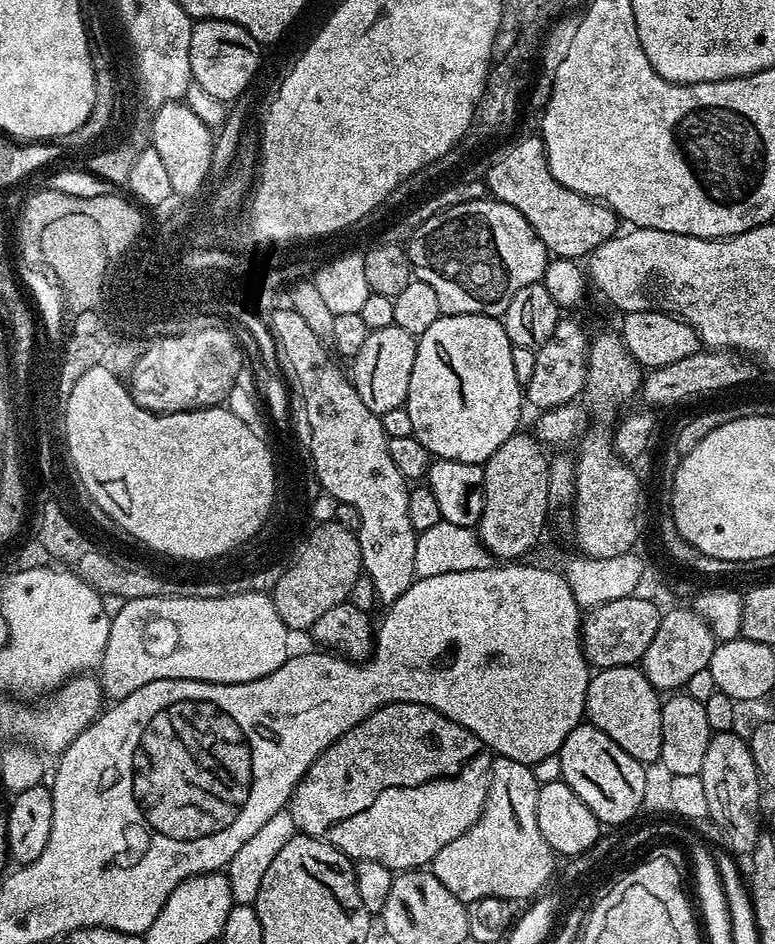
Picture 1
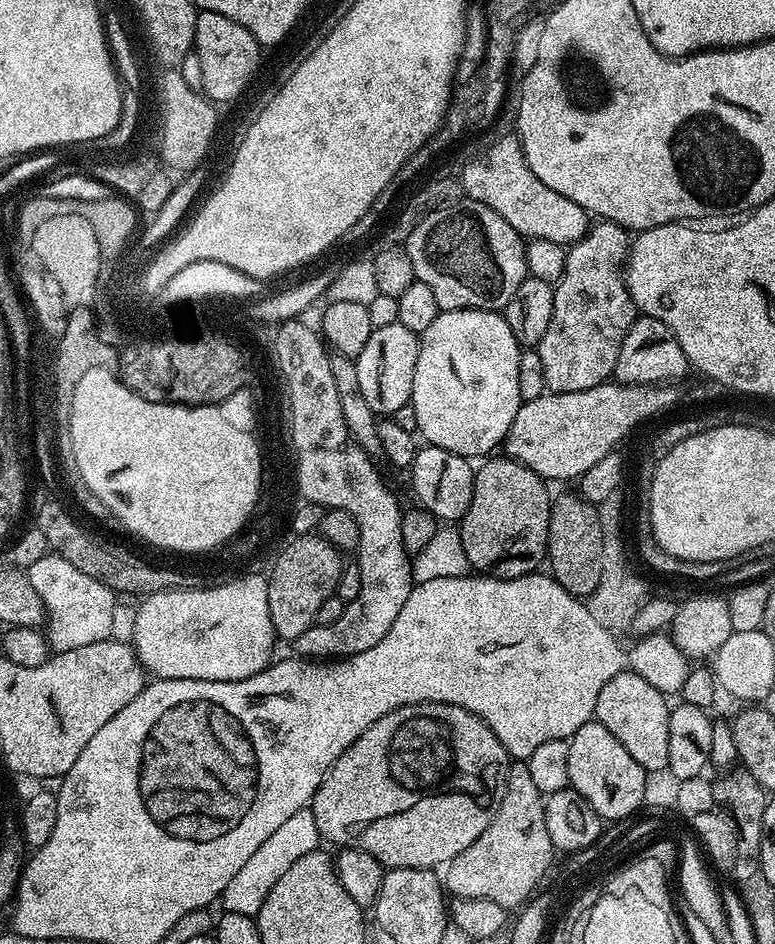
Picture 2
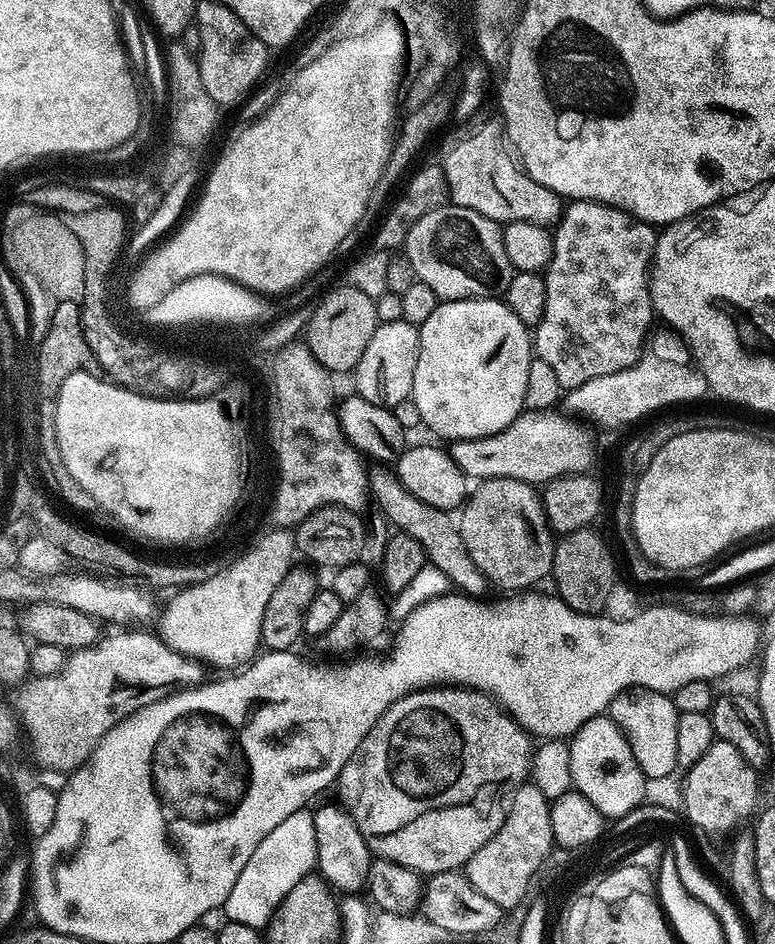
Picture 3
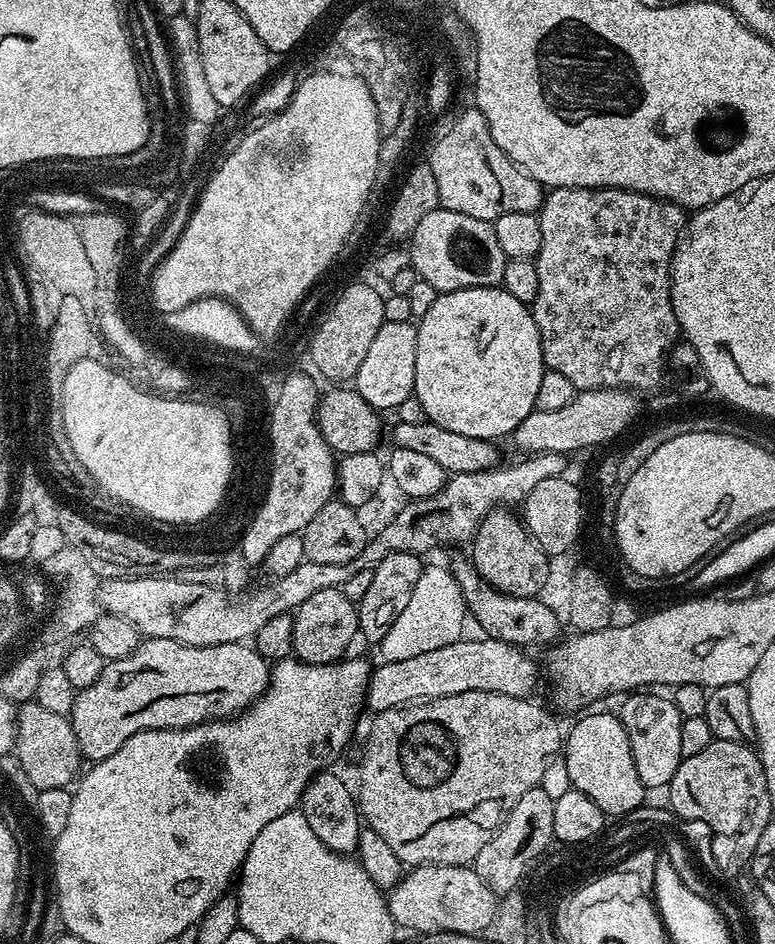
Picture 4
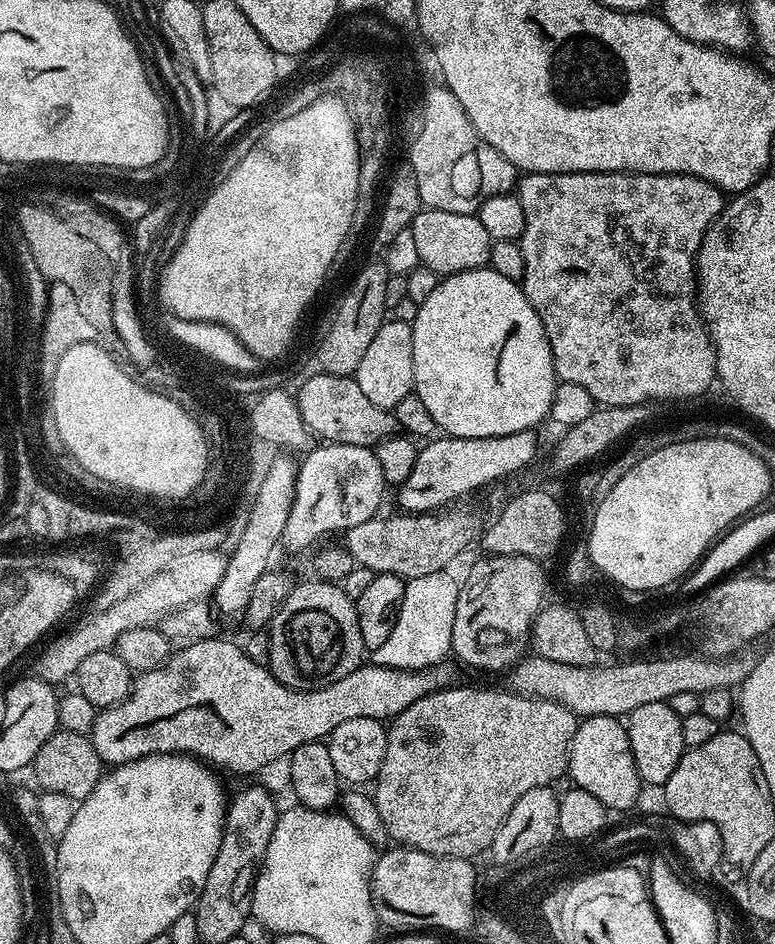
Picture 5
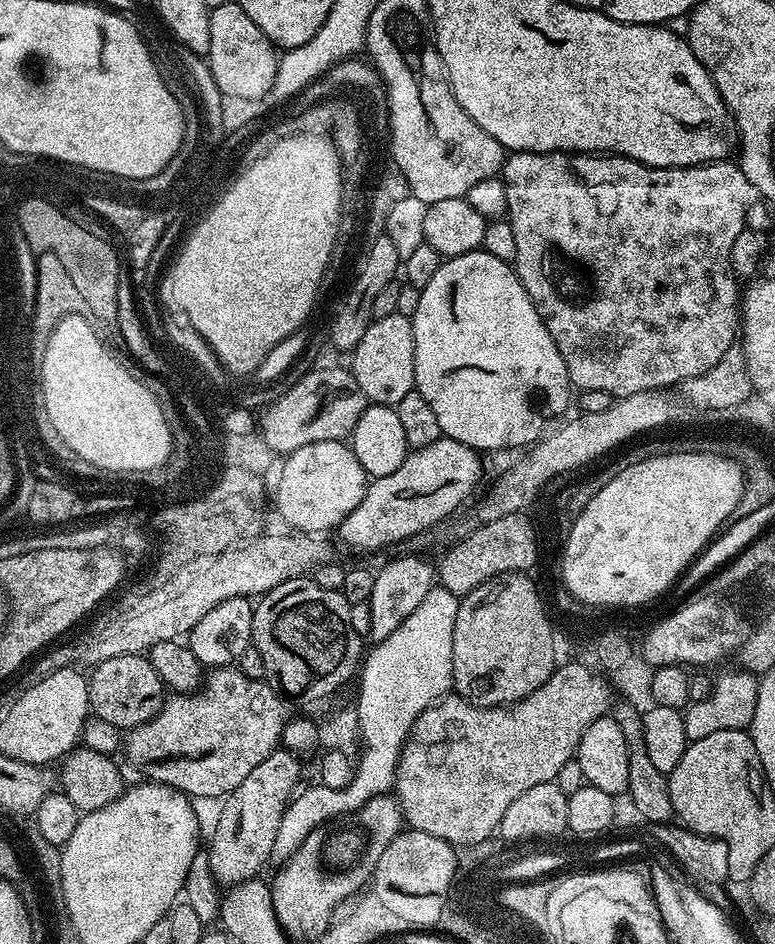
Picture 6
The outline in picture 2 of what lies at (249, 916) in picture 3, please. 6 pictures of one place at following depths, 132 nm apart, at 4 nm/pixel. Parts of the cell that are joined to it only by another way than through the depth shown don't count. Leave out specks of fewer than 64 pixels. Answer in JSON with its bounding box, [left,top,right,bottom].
[222,807,322,918]

